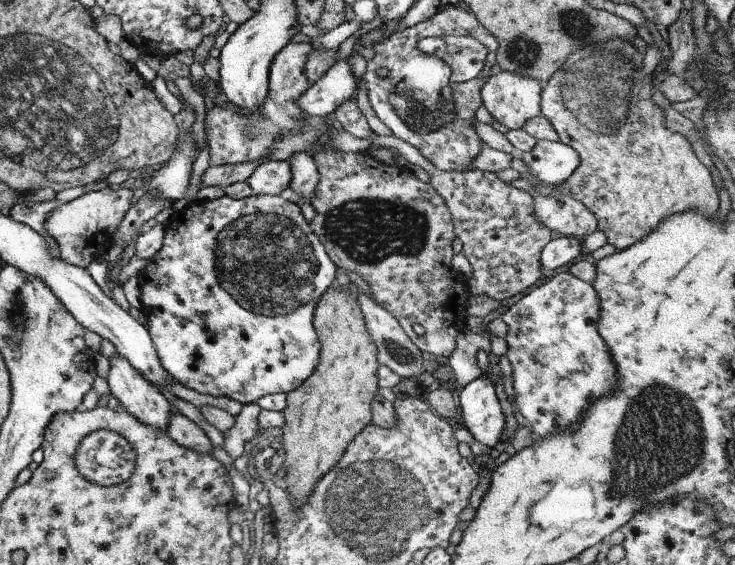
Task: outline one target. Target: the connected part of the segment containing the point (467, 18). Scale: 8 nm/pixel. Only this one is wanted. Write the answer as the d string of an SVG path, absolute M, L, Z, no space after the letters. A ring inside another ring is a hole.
M463 4L457 6L443 5L439 7L438 12L427 18L425 21L418 22L412 27L398 31L391 37L384 39L381 43L376 43L374 48L376 55L368 60L367 70L363 75L368 87L369 102L376 112L376 116L386 124L393 135L405 140L409 145L416 147L421 155L428 159L434 166L443 171L468 171L471 162L480 154L480 151L486 144L478 137L474 128L476 110L483 104L481 99L482 87L491 77L490 68L497 62L497 52L499 44L497 38L492 36L482 26L482 23L472 14ZM428 37L472 37L478 39L487 48L487 57L480 74L468 82L455 83L452 80L451 68L436 55L427 55L418 48L418 41ZM379 68L388 68L390 75L387 78L380 79L376 76L376 70Z

